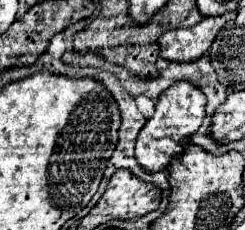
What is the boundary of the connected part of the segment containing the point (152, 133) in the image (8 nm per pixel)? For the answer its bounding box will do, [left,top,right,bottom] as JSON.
[135,80,207,172]

